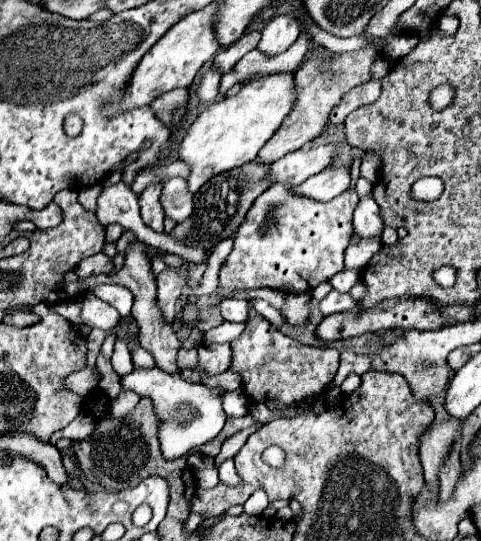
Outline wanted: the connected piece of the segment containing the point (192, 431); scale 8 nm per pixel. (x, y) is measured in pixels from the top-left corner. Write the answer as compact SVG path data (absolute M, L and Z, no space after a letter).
M133 368L133 372L129 372L127 376L121 376L121 386L137 392L139 396L153 398L155 414L161 420L159 442L161 442L163 456L167 460L181 458L181 456L189 454L191 450L195 450L197 446L213 440L225 424L227 416L223 416L223 408L221 408L221 394L223 392L211 390L203 384L187 382L181 378L181 374L171 376L159 368L149 368L149 370Z

